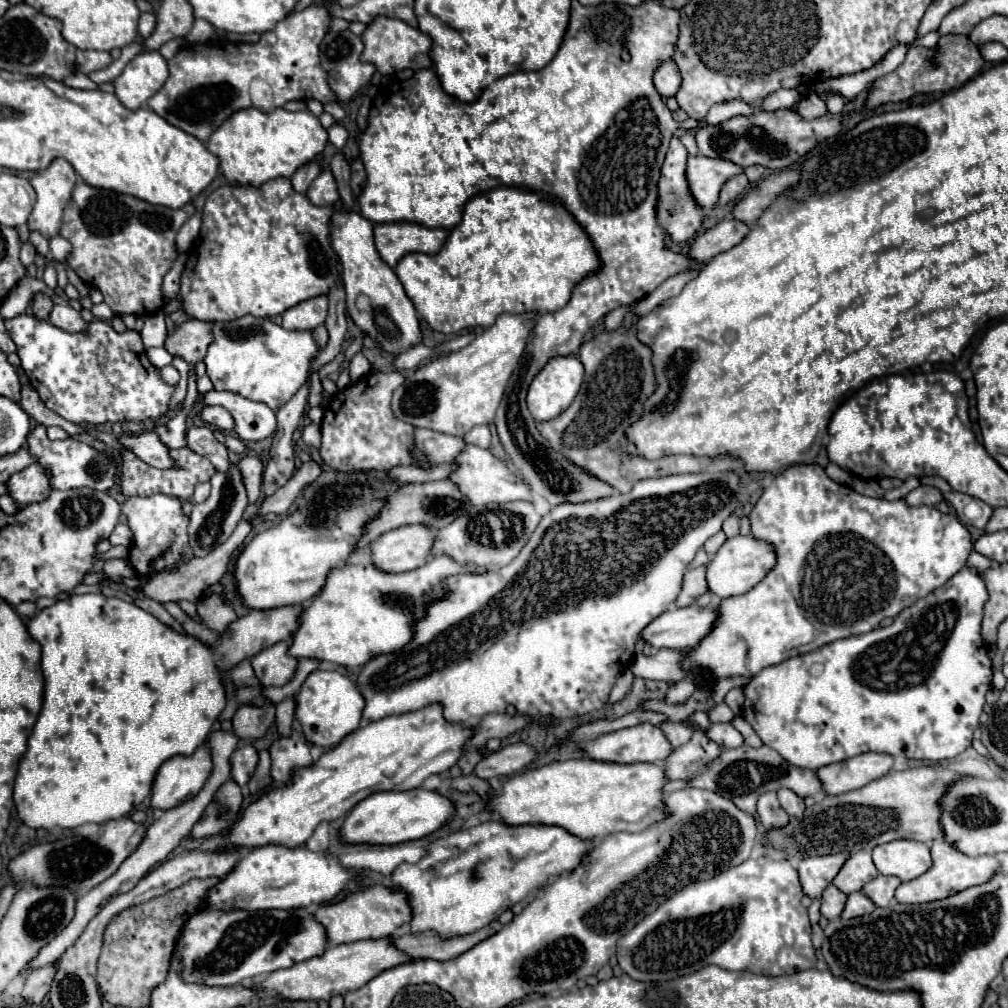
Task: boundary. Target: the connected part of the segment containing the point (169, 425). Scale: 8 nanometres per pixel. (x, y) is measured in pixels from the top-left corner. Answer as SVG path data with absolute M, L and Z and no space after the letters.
M191 365L189 367L189 381L187 381L187 397L183 401L183 407L181 411L175 413L173 419L169 419L165 425L157 425L155 433L161 437L161 441L165 445L169 445L171 449L181 449L181 447L187 447L187 439L185 439L185 421L195 405L199 397L199 391L197 391L197 375L195 375L195 367Z

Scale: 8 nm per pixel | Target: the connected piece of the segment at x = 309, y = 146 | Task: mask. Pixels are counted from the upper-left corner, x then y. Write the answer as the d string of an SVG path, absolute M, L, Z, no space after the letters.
M255 107L239 111L233 119L227 119L207 141L207 149L219 159L219 169L227 175L227 181L253 187L279 177L289 179L299 167L321 155L325 145L327 131L313 113L291 113L285 109L263 113Z

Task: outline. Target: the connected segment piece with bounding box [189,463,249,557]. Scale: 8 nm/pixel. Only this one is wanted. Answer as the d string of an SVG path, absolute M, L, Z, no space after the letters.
M231 463L229 471L225 473L215 473L211 477L211 495L205 503L195 505L191 511L191 525L189 525L189 543L193 547L193 553L197 557L207 555L209 551L213 551L215 547L219 547L221 543L225 543L225 539L229 539L229 535L235 531L235 527L239 525L249 499L247 499L247 491L243 485L243 477L241 471L235 463Z

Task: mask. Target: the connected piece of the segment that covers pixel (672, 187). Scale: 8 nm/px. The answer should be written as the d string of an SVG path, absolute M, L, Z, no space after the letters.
M673 137L671 139L671 145L669 145L669 151L667 151L667 157L665 157L665 163L661 167L661 177L659 177L659 195L657 195L657 223L661 225L661 229L671 237L673 243L685 243L689 239L695 237L697 229L701 227L703 219L705 219L705 213L703 209L697 205L695 197L691 195L689 191L689 183L687 183L687 177L685 177L685 167L687 167L687 149L683 147L683 143Z

